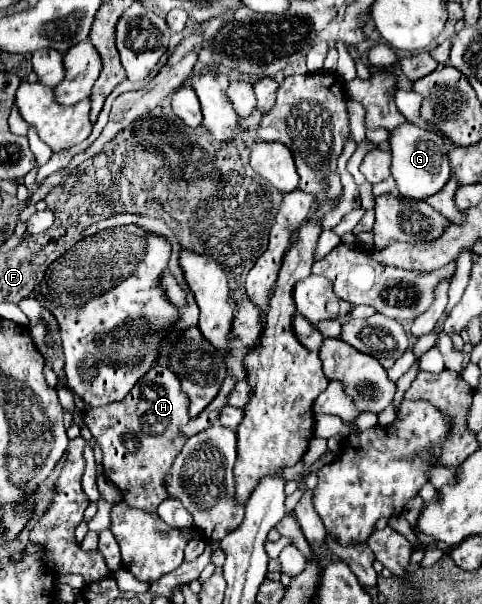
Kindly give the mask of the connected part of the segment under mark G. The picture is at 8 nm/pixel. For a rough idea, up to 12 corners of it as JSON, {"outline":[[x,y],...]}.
{"outline":[[415,123],[389,133],[401,195],[425,199],[449,179],[441,137]]}

